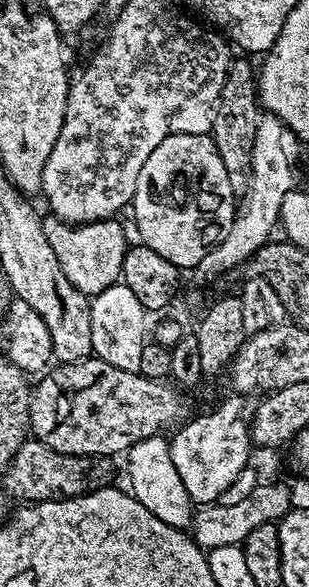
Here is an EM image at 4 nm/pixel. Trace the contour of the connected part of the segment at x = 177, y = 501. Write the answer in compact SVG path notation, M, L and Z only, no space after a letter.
M162 434L145 438L132 446L125 455L130 494L136 497L143 509L151 509L159 521L172 527L188 528L193 522L195 504L183 486L175 463L171 460L169 439Z

